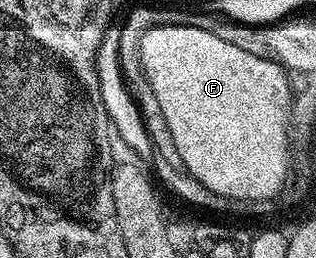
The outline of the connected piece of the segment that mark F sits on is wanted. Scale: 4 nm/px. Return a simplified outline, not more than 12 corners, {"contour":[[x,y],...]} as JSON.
{"contour":[[208,30],[140,58],[187,173],[278,188],[290,77]]}

